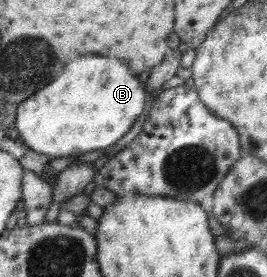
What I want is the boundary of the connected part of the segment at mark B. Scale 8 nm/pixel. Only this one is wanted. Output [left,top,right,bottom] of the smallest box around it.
[16,56,146,158]

